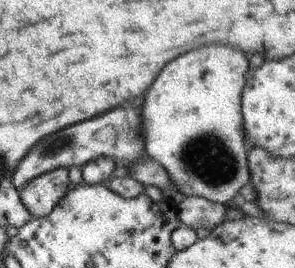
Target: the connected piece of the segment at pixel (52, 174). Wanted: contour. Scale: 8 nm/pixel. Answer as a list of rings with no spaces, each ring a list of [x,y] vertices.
[[[67,168],[42,173],[18,190],[20,202],[31,218],[46,216],[66,194],[68,183]]]

